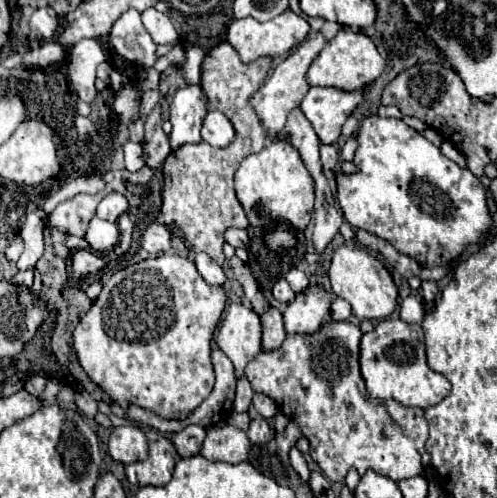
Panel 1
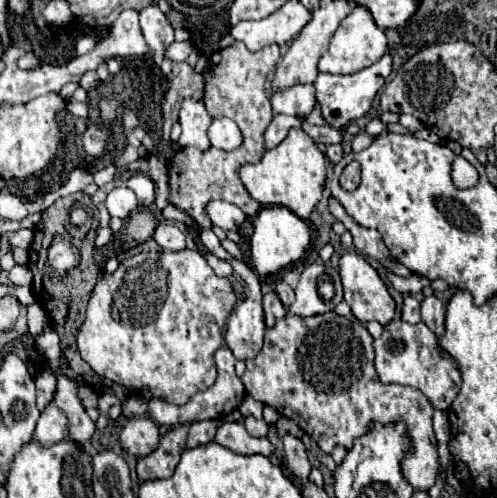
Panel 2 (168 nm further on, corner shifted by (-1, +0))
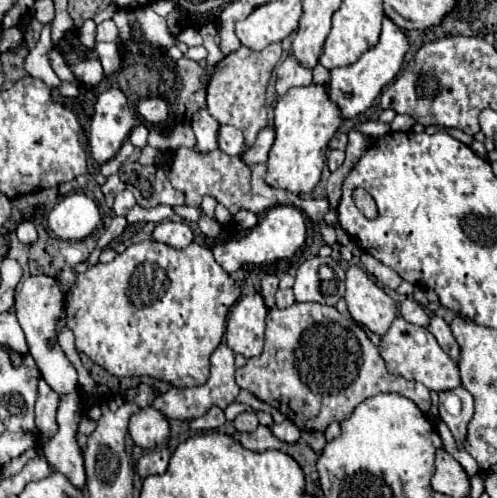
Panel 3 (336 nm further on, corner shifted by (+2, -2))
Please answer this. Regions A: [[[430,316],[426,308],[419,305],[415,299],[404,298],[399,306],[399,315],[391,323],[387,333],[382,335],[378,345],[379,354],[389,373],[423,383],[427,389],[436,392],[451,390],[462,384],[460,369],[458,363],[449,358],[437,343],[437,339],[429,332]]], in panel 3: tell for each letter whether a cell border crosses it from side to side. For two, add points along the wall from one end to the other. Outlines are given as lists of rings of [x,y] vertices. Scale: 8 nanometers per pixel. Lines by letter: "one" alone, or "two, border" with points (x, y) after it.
A: two, border (399, 316), (402, 316), (408, 322), (413, 322), (427, 328)

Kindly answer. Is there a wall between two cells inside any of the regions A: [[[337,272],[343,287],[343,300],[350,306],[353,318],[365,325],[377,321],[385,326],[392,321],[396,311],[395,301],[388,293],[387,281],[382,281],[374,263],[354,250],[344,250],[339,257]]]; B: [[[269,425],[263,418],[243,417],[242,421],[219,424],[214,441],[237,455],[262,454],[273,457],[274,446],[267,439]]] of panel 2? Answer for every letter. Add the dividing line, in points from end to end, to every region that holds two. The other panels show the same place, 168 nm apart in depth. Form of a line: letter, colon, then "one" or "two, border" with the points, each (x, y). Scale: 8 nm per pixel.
A: one
B: two, border (242, 421), (243, 427), (249, 434), (254, 437), (265, 437)

